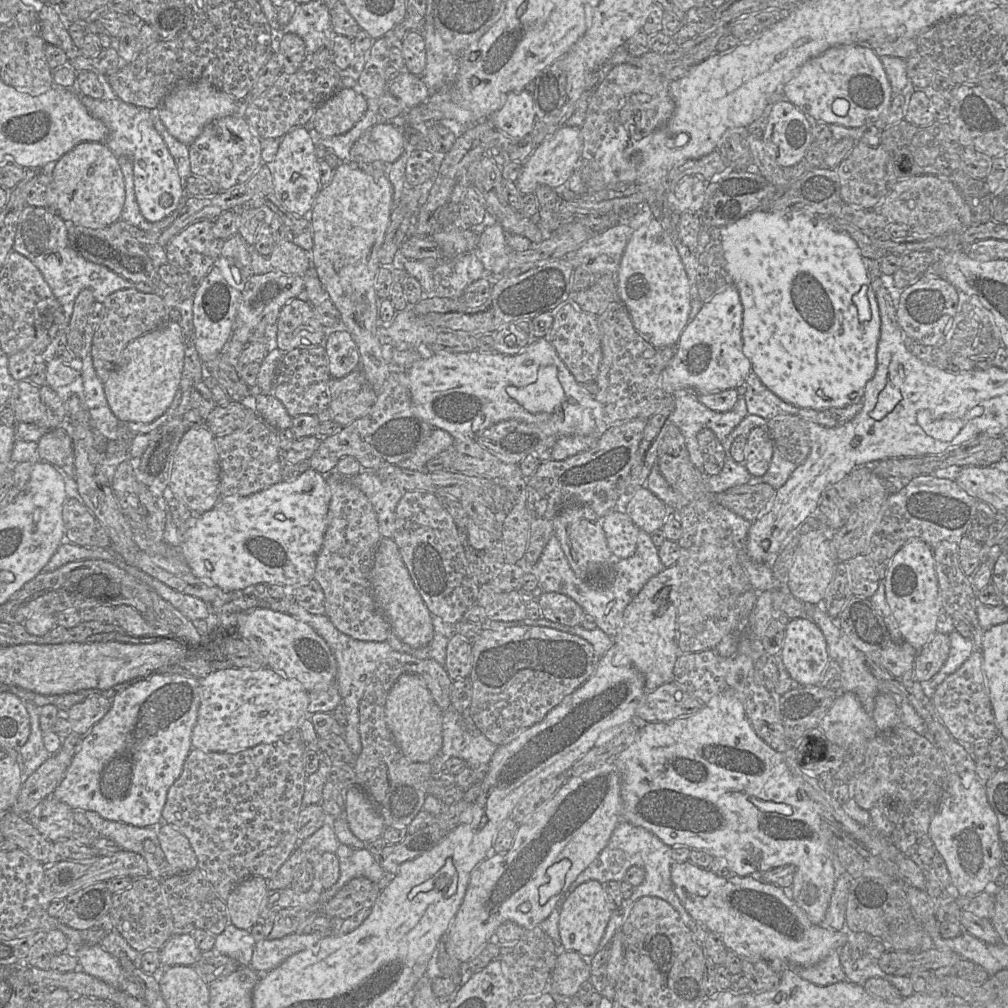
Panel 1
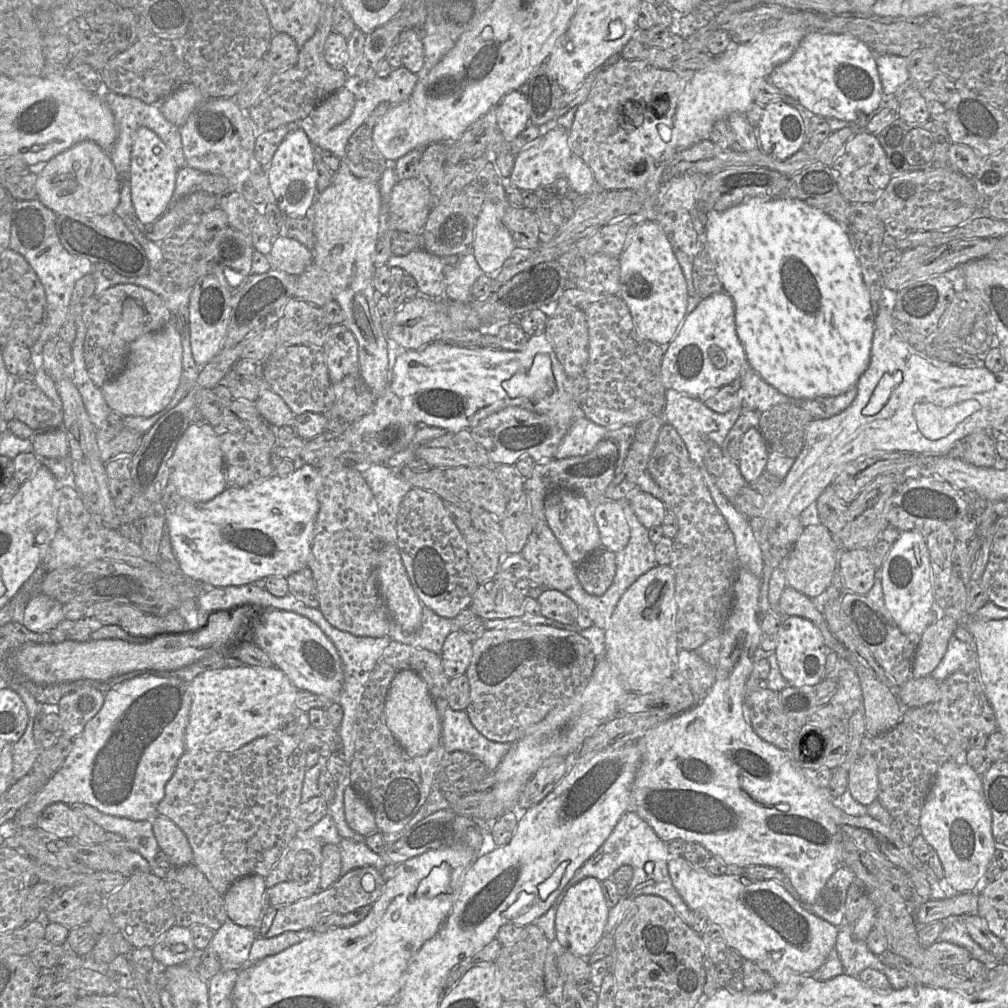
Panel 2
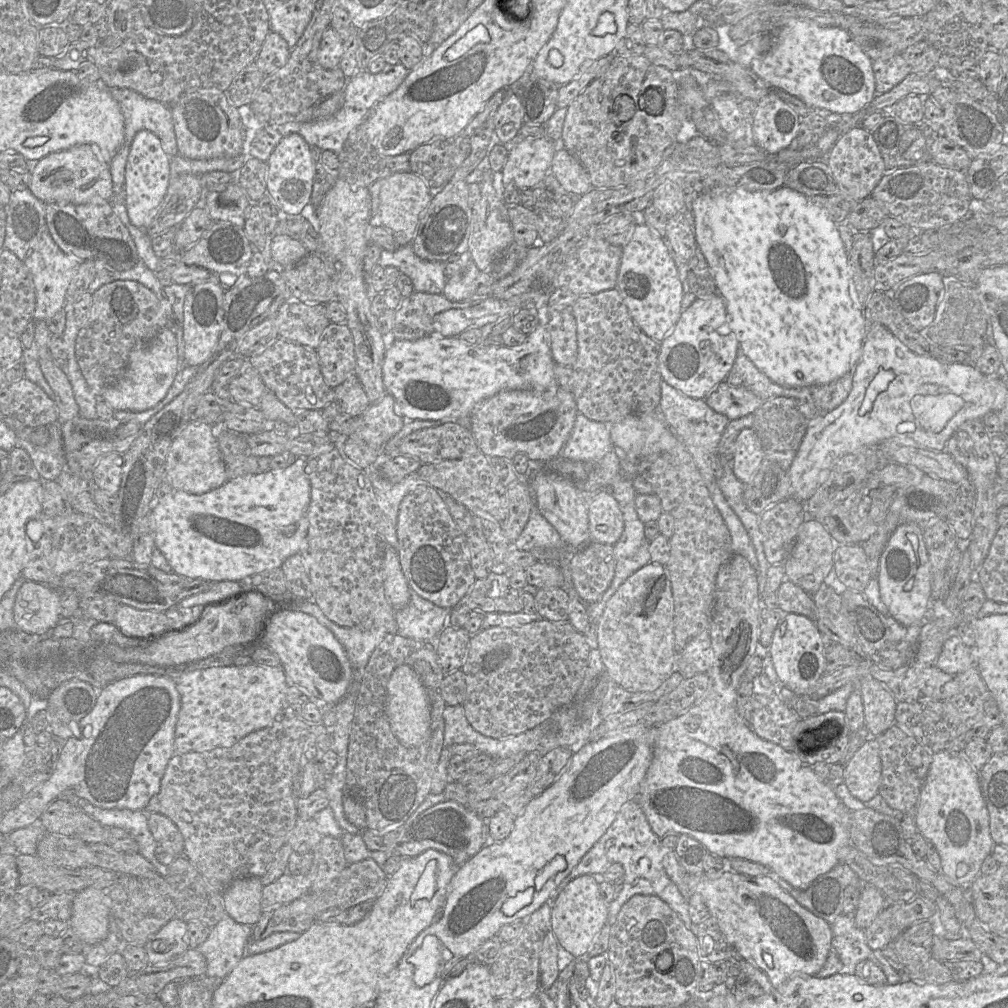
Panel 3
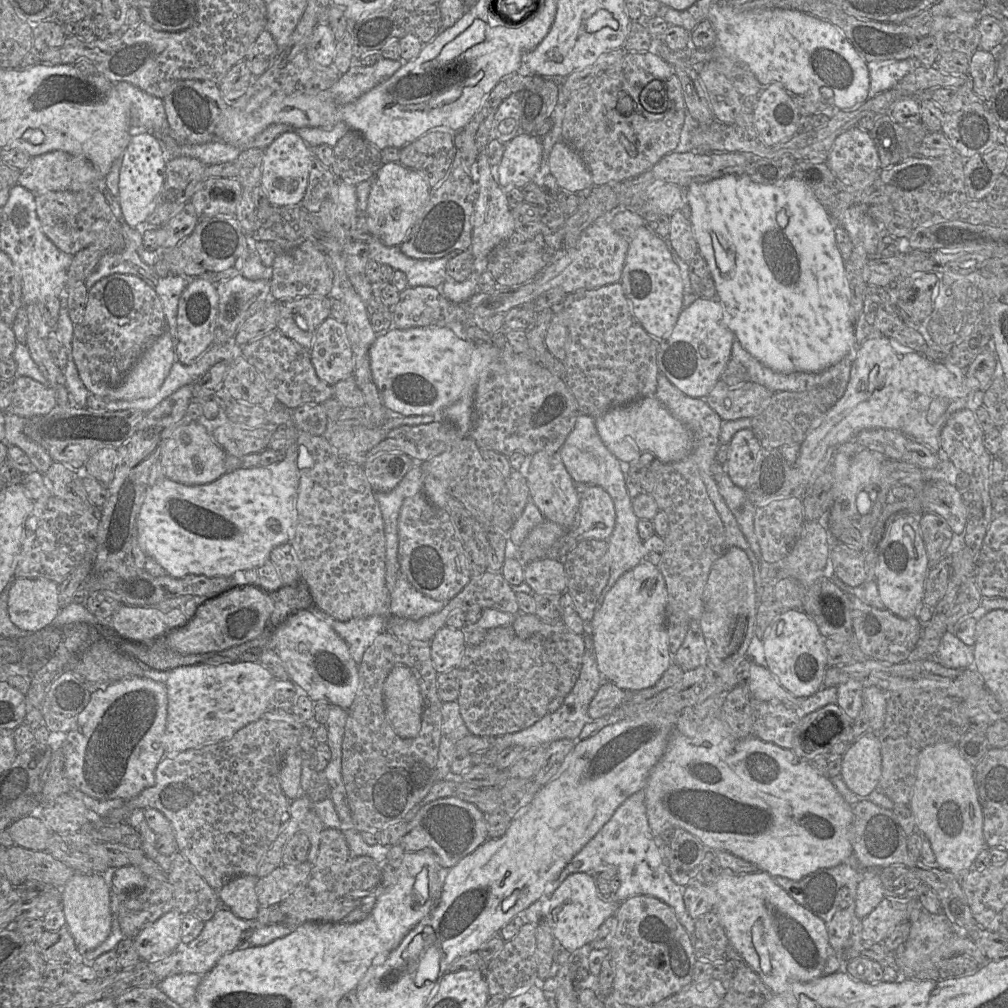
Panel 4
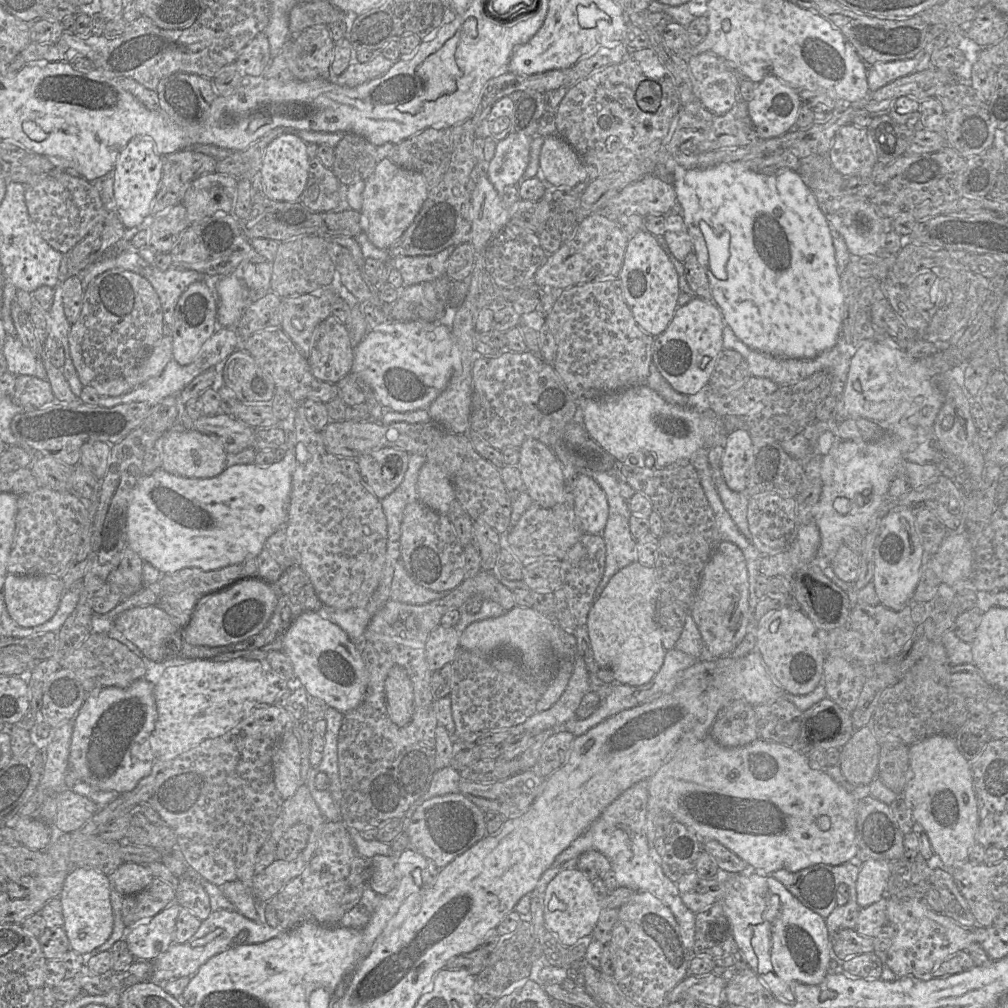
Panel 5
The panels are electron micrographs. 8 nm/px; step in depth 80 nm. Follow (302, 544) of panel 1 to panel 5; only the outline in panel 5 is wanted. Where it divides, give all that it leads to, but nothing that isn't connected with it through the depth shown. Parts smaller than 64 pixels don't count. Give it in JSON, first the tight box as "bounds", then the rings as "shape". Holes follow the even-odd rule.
{"bounds":[127,445,295,574],"shape":[[[294,445],[285,451],[281,460],[271,465],[229,465],[219,475],[211,478],[178,476],[163,468],[150,475],[143,475],[133,489],[127,507],[127,546],[162,574],[188,567],[215,570],[256,558],[264,549],[266,539],[286,523],[295,466]]]}

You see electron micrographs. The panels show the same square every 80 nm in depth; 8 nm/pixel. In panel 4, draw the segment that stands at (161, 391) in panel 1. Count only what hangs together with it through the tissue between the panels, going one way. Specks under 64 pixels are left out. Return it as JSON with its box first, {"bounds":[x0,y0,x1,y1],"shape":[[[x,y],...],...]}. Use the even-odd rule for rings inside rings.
{"bounds":[104,331,176,400],"shape":[[[164,331],[142,351],[123,382],[104,400],[135,400],[152,396],[167,377],[176,360],[175,340]]]}

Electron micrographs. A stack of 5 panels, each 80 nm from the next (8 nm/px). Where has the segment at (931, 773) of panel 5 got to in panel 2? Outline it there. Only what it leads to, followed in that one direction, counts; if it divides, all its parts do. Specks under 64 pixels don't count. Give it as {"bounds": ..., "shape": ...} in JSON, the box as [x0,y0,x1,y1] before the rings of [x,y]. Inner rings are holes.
{"bounds":[919,761,996,894],"shape":[[[951,761],[940,763],[921,810],[919,830],[937,852],[943,865],[944,879],[958,894],[972,893],[994,859],[996,844],[982,779],[971,766]]]}

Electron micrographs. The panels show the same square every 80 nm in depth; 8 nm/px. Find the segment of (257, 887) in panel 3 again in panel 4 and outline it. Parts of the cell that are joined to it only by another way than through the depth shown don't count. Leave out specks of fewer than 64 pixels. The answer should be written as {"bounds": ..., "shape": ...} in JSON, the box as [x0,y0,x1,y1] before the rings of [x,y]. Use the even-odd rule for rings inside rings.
{"bounds":[218,875,260,920],"shape":[[[242,875],[225,883],[218,891],[221,906],[241,919],[255,920],[260,908],[256,895],[258,879],[257,876]]]}

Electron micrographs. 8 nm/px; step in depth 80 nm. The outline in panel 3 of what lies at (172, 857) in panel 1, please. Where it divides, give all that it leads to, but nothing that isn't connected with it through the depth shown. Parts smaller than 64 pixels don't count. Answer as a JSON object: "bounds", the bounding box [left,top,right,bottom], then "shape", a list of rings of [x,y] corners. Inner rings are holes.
{"bounds":[148,812,184,855],"shape":[[[151,812],[148,814],[148,827],[155,838],[172,855],[183,855],[184,839],[175,823],[167,816]]]}

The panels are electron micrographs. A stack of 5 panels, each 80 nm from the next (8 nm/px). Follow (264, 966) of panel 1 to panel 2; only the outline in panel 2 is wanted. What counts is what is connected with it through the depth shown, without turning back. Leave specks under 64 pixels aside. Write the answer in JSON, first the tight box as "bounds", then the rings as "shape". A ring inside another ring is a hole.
{"bounds":[248,929,314,965],"shape":[[[312,929],[286,931],[272,938],[255,938],[248,959],[248,965],[257,963],[265,957],[277,954],[286,948],[314,935]]]}

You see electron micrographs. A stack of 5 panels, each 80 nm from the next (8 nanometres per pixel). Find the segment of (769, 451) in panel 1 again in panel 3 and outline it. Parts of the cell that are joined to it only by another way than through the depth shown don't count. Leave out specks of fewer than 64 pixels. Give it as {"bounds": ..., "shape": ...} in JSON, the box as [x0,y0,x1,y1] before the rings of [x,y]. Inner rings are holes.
{"bounds":[732,428,766,485],"shape":[[[744,428],[735,440],[735,455],[732,461],[735,476],[744,485],[749,483],[763,459],[766,451],[753,428]]]}

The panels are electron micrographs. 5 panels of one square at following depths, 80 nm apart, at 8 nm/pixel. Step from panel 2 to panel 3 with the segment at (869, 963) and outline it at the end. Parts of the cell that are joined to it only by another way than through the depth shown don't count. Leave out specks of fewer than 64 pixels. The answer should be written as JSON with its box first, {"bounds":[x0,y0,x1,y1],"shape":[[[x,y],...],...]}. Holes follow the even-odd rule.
{"bounds":[831,912,906,984],"shape":[[[855,912],[843,913],[831,925],[831,947],[843,964],[842,973],[854,975],[858,962],[870,960],[881,968],[888,984],[903,981],[902,978],[906,978],[904,974],[897,972],[882,958],[881,950],[872,950],[868,946],[864,930],[856,926],[854,917]]]}

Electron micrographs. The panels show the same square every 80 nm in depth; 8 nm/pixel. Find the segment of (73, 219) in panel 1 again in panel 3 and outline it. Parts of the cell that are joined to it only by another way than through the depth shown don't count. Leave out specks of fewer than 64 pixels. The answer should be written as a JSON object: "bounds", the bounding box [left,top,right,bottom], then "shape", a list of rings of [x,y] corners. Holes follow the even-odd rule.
{"bounds":[29,144,114,204],"shape":[[[81,144],[69,149],[50,153],[35,163],[31,171],[31,176],[29,191],[43,203],[88,204],[94,202],[111,202],[114,197],[109,164],[103,161],[96,145]]]}

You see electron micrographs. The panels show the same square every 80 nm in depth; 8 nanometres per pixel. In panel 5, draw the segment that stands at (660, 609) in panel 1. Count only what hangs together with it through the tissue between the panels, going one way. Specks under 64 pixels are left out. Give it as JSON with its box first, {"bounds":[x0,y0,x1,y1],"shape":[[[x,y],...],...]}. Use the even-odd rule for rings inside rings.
{"bounds":[586,561,666,686],"shape":[[[636,561],[611,577],[589,611],[586,628],[595,662],[600,668],[610,670],[616,683],[630,686],[647,684],[654,678],[663,664],[666,650],[663,647],[661,632],[656,620],[659,593],[660,584],[654,567]]]}

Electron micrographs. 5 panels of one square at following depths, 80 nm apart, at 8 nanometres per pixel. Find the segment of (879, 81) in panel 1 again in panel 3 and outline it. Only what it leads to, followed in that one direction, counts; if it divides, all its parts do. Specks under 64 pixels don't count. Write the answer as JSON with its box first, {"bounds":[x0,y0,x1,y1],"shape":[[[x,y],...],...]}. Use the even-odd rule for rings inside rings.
{"bounds":[750,19,876,115],"shape":[[[793,19],[772,36],[771,46],[752,60],[750,69],[773,89],[788,92],[811,107],[841,115],[863,111],[876,96],[873,61],[846,30]],[[825,91],[831,93],[830,100],[823,98]]]}

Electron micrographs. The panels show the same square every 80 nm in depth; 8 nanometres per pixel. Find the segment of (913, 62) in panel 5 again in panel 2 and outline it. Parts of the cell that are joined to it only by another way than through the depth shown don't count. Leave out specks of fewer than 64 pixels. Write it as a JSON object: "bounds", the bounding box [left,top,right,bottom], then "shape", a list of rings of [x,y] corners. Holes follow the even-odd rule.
{"bounds":[876,54,910,97],"shape":[[[881,54],[876,55],[876,64],[884,97],[901,95],[901,90],[910,82],[907,58]]]}

